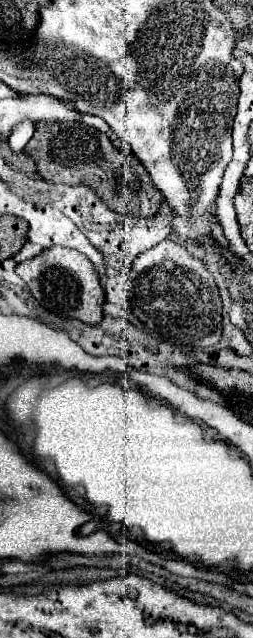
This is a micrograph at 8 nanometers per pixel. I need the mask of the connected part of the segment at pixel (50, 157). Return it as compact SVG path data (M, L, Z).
M37 122L35 134L25 146L25 154L33 158L39 176L49 184L87 184L113 210L127 216L153 218L163 202L163 194L155 188L149 172L133 154L123 154L99 130L75 122Z

